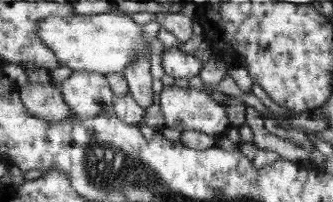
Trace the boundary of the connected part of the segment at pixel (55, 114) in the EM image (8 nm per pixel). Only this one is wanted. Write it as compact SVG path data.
M24 84L20 88L22 100L32 116L48 122L64 122L76 116L72 106L66 102L62 88L50 84Z

